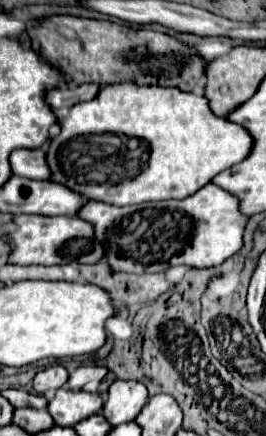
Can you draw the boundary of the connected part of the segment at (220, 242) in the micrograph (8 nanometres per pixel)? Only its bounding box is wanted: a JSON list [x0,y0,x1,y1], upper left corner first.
[79,184,247,272]

